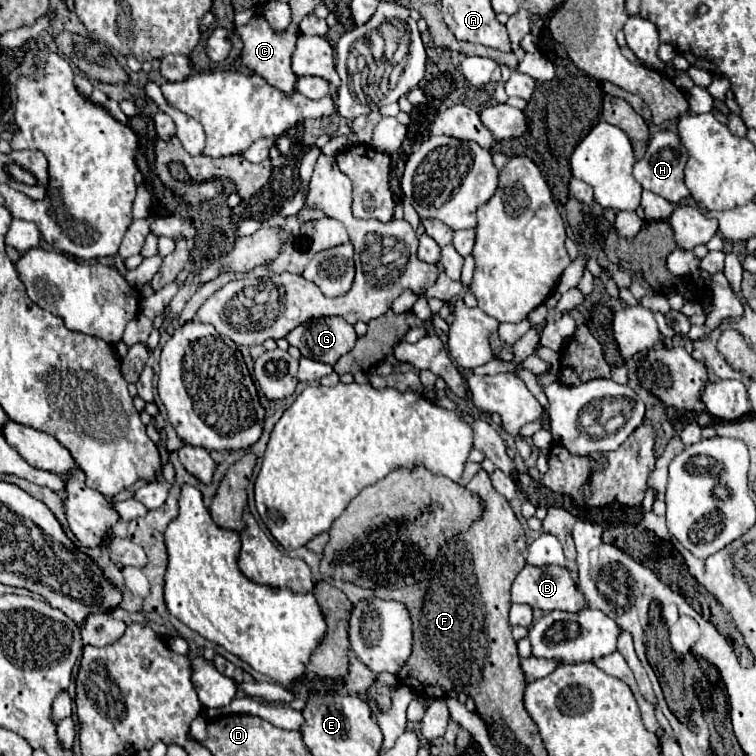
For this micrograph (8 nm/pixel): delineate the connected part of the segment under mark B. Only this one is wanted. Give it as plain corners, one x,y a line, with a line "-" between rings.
526,565
518,577
512,583
512,603
526,603
532,609
542,609
542,611
570,611
570,613
580,613
588,609
588,599
578,587
578,577
560,565
552,567
536,567
536,565

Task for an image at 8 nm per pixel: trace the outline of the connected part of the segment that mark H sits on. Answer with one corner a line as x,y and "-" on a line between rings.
664,129
664,131
658,131
650,139
650,145
648,145
648,151
646,151
644,159
634,165
634,177
644,189
664,197
670,203
680,203
684,197
690,195
690,191
684,183
684,165
686,165
686,161
688,161
688,153
686,153
686,147
684,147
680,135
676,131

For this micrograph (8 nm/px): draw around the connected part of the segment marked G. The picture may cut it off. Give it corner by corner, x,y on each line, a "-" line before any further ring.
318,317
318,319
308,319
306,323
302,323
296,329
292,329
286,335
286,341
290,345
298,347
300,353
302,353
302,357
334,365
342,355
346,355
346,353
350,353
354,349
356,333
354,333
354,325
350,325
342,317

